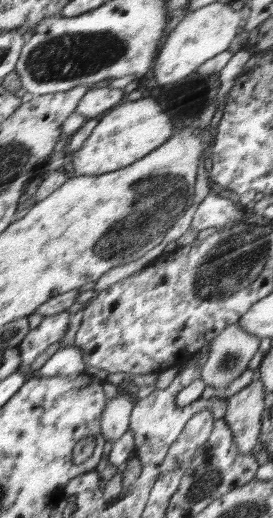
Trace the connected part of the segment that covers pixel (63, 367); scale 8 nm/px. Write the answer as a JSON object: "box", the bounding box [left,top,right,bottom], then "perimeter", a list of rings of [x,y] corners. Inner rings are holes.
{"box":[33,345,85,378],"perimeter":[[[69,345],[60,347],[33,376],[41,378],[79,374],[84,372],[85,365],[81,349]]]}

